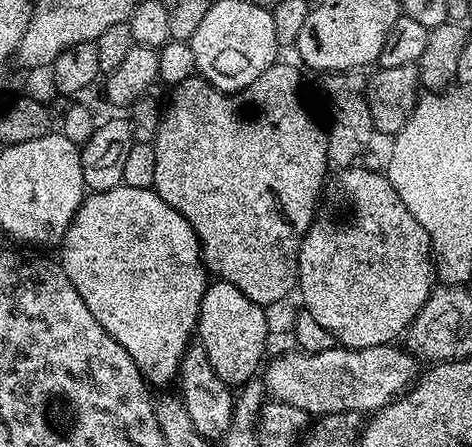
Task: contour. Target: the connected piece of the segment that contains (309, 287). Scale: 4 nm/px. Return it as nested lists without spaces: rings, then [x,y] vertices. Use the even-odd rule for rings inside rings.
[[[353,165],[343,168],[339,172],[340,187],[344,190],[344,195],[348,198],[348,203],[352,206],[352,220],[349,223],[331,223],[323,217],[317,218],[313,222],[312,228],[306,233],[306,237],[300,246],[300,269],[298,272],[298,295],[304,298],[302,303],[303,310],[310,312],[315,321],[319,325],[329,331],[333,335],[335,342],[341,347],[383,347],[391,344],[393,341],[405,334],[412,318],[421,311],[424,303],[428,299],[434,286],[434,256],[432,253],[432,242],[426,233],[426,229],[422,229],[422,225],[418,225],[418,221],[414,217],[414,213],[410,213],[410,209],[406,209],[406,205],[402,205],[402,197],[398,197],[398,193],[394,189],[394,185],[388,180],[387,174],[371,171],[368,167],[360,167],[361,165]]]

